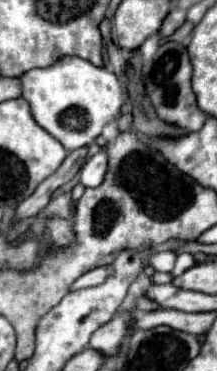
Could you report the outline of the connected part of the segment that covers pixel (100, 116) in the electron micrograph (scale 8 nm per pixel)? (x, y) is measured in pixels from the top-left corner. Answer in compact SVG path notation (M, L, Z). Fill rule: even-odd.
M63 57L57 65L31 69L21 75L21 81L23 97L29 101L35 121L67 151L91 145L101 135L103 127L123 113L123 105L127 103L127 93L119 77L81 57Z

